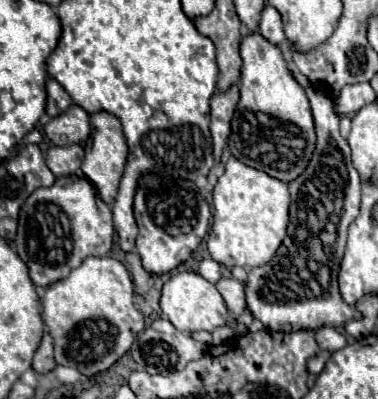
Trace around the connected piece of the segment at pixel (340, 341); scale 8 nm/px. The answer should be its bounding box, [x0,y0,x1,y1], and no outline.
[315,327,347,351]

